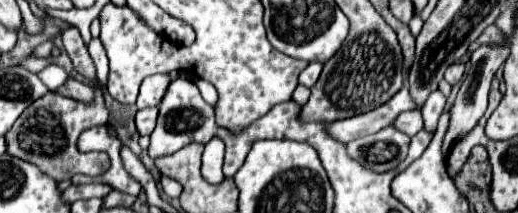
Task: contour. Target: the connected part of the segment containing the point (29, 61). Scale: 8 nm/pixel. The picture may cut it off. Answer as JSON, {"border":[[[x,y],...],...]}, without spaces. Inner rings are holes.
{"border":[[[28,54],[28,56],[24,56],[24,58],[20,60],[20,64],[22,64],[26,70],[30,70],[30,72],[40,72],[40,70],[46,68],[50,62],[52,62],[50,58],[36,58],[36,56],[32,56],[32,54]]]}

